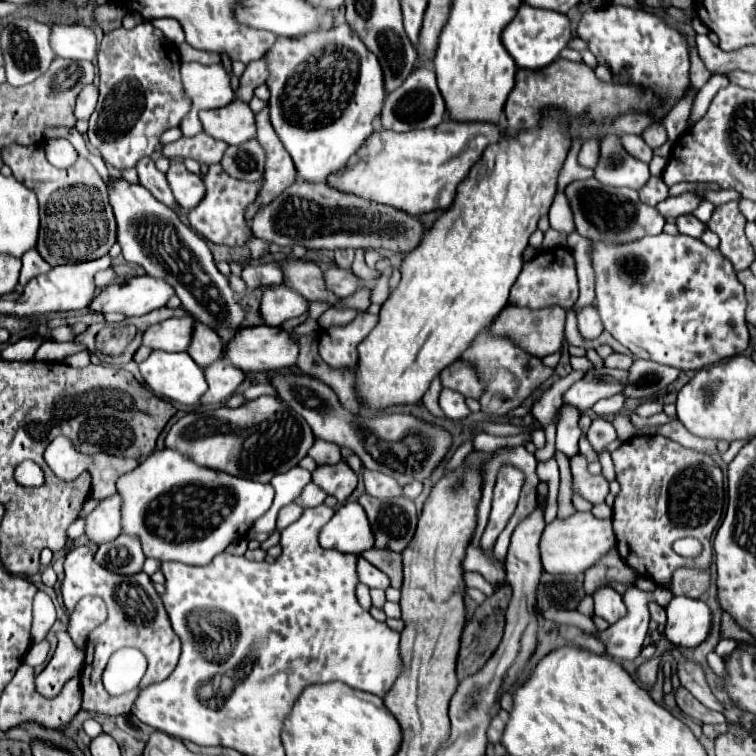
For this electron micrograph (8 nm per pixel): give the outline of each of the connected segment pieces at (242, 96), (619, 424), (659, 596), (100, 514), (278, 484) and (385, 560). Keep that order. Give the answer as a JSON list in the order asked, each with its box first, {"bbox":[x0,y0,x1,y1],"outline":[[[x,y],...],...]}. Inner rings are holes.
[{"bbox":[236,60,268,104],"outline":[[[256,60],[256,62],[250,62],[244,70],[244,74],[240,76],[240,84],[238,84],[238,90],[236,90],[236,100],[248,104],[254,96],[254,90],[256,86],[264,84],[268,78],[268,68],[266,68],[266,62],[264,60]]]},{"bbox":[612,414,634,442],"outline":[[[618,414],[618,416],[614,416],[614,418],[612,418],[612,424],[614,424],[616,432],[618,432],[618,440],[620,440],[620,442],[626,442],[626,440],[632,436],[632,430],[634,430],[634,426],[630,424],[628,416],[622,416],[622,414]]]},{"bbox":[602,586,672,662],"outline":[[[636,586],[626,590],[624,602],[628,604],[628,616],[616,624],[612,624],[608,630],[604,630],[602,642],[606,644],[606,652],[612,658],[634,662],[642,650],[644,638],[648,634],[648,602],[656,600],[660,606],[666,606],[670,602],[672,594],[670,590],[654,590],[654,592],[642,592]]]},{"bbox":[86,494,122,544],"outline":[[[118,494],[102,500],[92,514],[86,518],[86,534],[92,542],[104,544],[120,536],[122,532],[122,520],[120,520],[122,500]]]},{"bbox":[258,466,310,522],"outline":[[[294,466],[290,468],[288,472],[284,474],[276,474],[272,478],[272,486],[276,490],[276,498],[274,498],[274,504],[272,508],[258,520],[258,522],[276,522],[276,516],[278,516],[278,510],[286,504],[292,504],[304,490],[304,486],[310,484],[310,472],[300,468],[300,466]]]},{"bbox":[362,548,402,588],"outline":[[[370,548],[370,550],[362,552],[362,558],[366,558],[370,564],[374,564],[378,570],[382,570],[390,578],[392,588],[402,586],[402,558],[400,558],[400,554],[394,554],[392,550]]]}]

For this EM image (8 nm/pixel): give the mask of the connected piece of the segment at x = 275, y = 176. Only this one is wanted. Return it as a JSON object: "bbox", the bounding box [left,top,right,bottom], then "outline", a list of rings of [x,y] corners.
{"bbox":[246,108,296,222],"outline":[[[268,108],[256,114],[256,122],[258,122],[258,142],[266,152],[266,168],[262,176],[262,186],[258,190],[258,198],[246,208],[248,222],[254,218],[254,214],[258,214],[260,208],[268,206],[268,202],[274,202],[278,194],[282,194],[288,186],[292,186],[292,182],[296,182],[294,162],[270,124]]]}

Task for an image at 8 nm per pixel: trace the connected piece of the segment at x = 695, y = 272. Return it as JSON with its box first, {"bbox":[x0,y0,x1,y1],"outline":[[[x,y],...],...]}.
{"bbox":[590,234,748,370],"outline":[[[658,234],[658,236],[646,236],[634,242],[624,242],[624,244],[606,244],[606,242],[592,242],[592,250],[590,250],[590,258],[592,258],[592,268],[596,274],[596,310],[602,318],[604,330],[610,332],[620,344],[624,344],[636,358],[644,358],[644,360],[652,360],[658,364],[666,364],[666,366],[674,366],[680,370],[700,370],[708,364],[714,364],[718,360],[742,354],[748,348],[748,326],[746,326],[746,318],[744,318],[744,310],[746,310],[746,298],[744,298],[744,286],[736,280],[736,272],[732,272],[732,264],[722,258],[720,250],[712,250],[708,248],[704,242],[694,240],[690,236],[670,236],[670,234]]]}

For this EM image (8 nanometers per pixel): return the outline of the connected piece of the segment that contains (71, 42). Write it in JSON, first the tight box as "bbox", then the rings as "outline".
{"bbox":[50,26,98,60],"outline":[[[52,26],[50,44],[60,58],[70,60],[94,60],[98,50],[98,38],[94,30],[86,26]]]}

